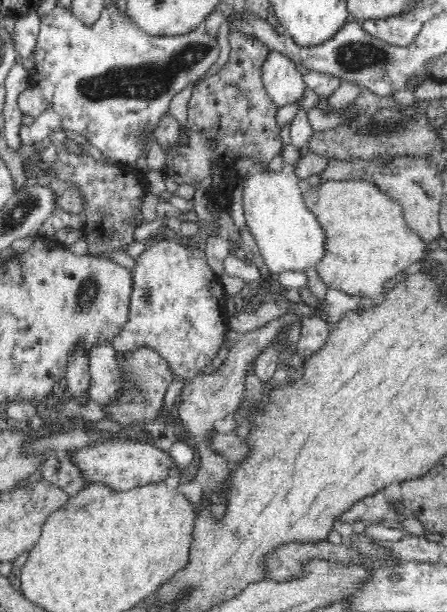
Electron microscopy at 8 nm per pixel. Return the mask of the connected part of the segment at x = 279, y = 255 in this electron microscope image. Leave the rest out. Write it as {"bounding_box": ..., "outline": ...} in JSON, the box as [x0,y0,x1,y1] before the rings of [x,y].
{"bounding_box":[242,163,325,276],"outline":[[[285,163],[280,173],[248,171],[244,179],[242,205],[248,233],[256,240],[258,249],[272,276],[280,272],[302,272],[314,269],[323,257],[325,234],[316,216],[305,206],[302,179],[295,173],[294,164]]]}

